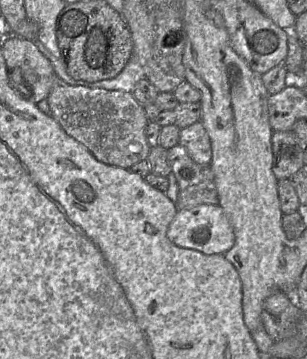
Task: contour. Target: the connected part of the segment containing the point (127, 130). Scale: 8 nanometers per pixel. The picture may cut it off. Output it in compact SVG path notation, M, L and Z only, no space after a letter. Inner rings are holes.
M54 75L47 101L51 117L99 161L130 169L134 164L147 160L151 150L146 138L149 118L144 106L131 92L72 86Z

